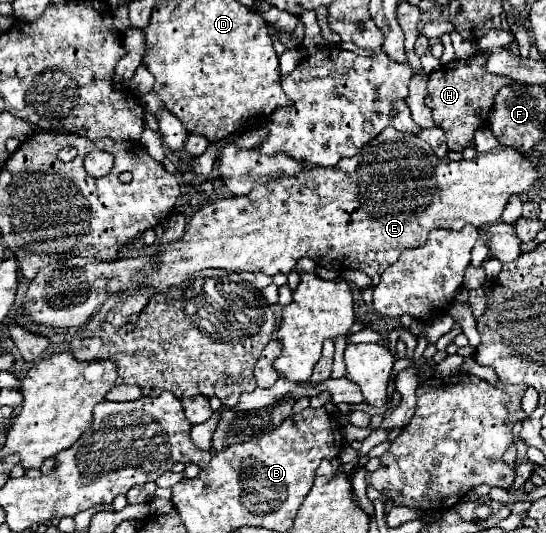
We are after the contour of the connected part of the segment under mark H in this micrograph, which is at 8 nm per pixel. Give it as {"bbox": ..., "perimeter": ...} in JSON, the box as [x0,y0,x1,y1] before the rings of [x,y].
{"bbox":[426,52,514,152],"perimeter":[[[476,52],[470,58],[456,58],[440,66],[428,78],[428,94],[426,106],[432,110],[434,122],[446,132],[448,148],[454,152],[462,152],[468,146],[474,146],[474,132],[488,124],[488,114],[494,106],[494,98],[502,86],[514,84],[506,76],[498,76],[488,72],[486,60],[488,52]]]}

